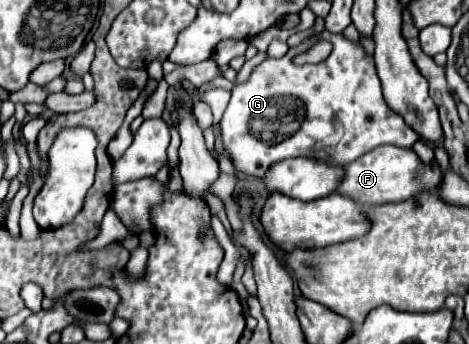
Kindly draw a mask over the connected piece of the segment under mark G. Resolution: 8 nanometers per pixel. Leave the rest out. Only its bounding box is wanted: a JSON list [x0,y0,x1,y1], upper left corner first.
[222,31,418,179]

